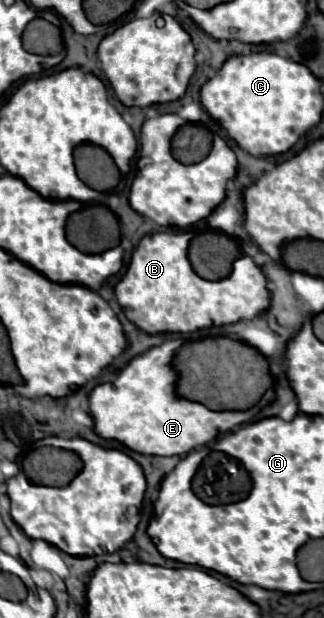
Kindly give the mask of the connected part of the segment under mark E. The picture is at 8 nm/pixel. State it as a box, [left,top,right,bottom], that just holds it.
[89,339,275,457]

